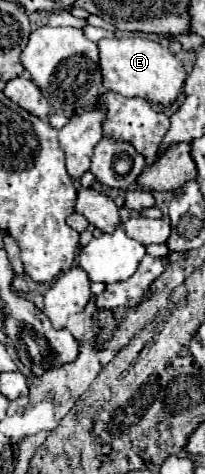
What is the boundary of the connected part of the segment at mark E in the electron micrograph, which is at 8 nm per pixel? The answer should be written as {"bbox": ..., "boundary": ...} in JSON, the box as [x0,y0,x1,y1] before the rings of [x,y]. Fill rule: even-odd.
{"bbox":[97,35,187,105],"boundary":[[[127,35],[101,39],[97,47],[105,89],[121,93],[123,97],[141,97],[159,105],[171,105],[181,95],[187,73],[183,63],[161,43],[141,35]]]}

